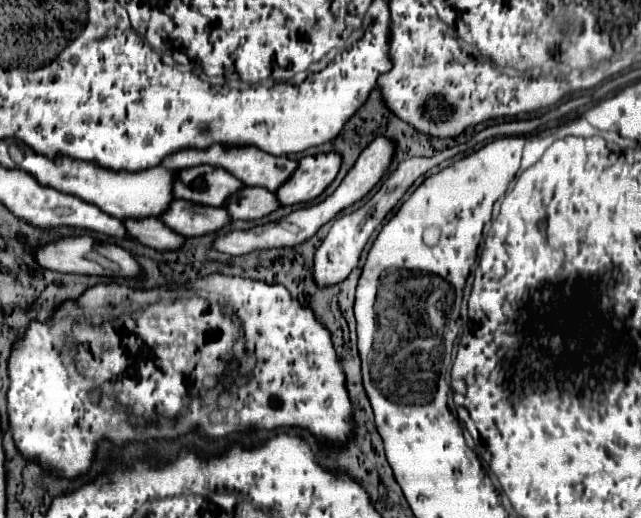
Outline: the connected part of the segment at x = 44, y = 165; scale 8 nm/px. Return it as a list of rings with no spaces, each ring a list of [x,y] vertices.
[[[38,154],[24,156],[24,172],[32,174],[40,186],[54,188],[58,192],[82,198],[88,204],[98,206],[102,212],[118,218],[118,220],[142,220],[142,218],[160,218],[168,212],[170,202],[174,200],[172,186],[176,170],[168,170],[164,166],[154,166],[138,172],[114,172],[114,170],[98,170],[98,166],[86,166],[86,162],[46,162],[46,158],[38,158]]]

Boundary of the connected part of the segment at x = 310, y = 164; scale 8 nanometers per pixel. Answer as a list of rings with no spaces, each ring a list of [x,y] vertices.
[[[338,152],[302,158],[290,182],[284,182],[276,192],[278,200],[282,204],[300,204],[318,198],[338,176],[340,164],[342,156]]]

